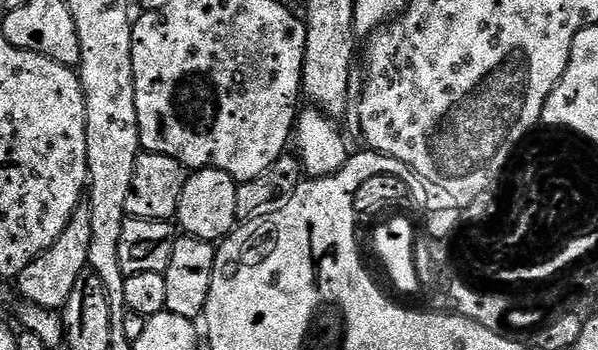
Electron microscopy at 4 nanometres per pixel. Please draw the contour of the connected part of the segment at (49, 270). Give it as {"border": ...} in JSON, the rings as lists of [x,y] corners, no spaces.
{"border":[[[80,205],[73,213],[69,225],[65,225],[65,233],[61,233],[61,237],[57,237],[57,241],[53,241],[53,245],[42,251],[32,263],[25,265],[25,269],[19,274],[17,286],[23,294],[22,298],[45,309],[62,309],[77,285],[77,277],[81,277],[81,273],[88,270],[89,241],[92,237],[89,209],[86,205]]]}

